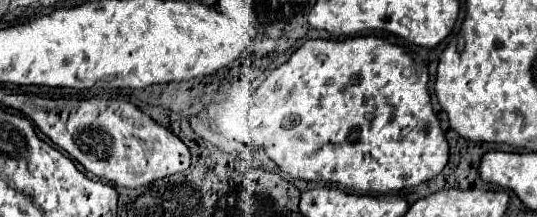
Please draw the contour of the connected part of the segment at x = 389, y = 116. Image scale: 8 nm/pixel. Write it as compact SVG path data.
M360 35L360 37L348 37L344 41L332 41L332 39L306 39L306 43L296 49L290 59L276 67L256 89L254 93L254 107L244 109L226 109L224 117L224 131L218 133L220 137L226 135L226 139L236 139L246 145L254 145L256 149L262 149L284 173L304 179L304 181L324 181L324 183L338 183L344 189L352 191L374 191L374 193L388 193L398 191L406 187L416 187L432 177L436 177L444 165L448 163L448 141L440 129L440 121L432 111L430 93L428 93L428 69L424 63L414 59L402 45L394 45L386 39L375 35Z

